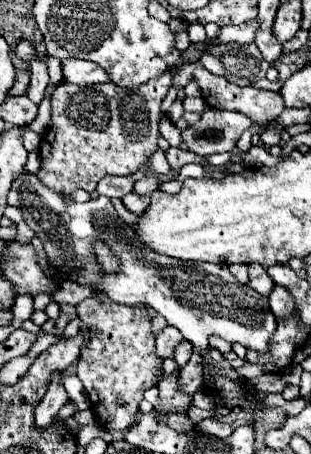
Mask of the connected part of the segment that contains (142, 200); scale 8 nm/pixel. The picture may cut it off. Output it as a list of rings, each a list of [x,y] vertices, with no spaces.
[[[133,192],[123,198],[123,204],[127,206],[127,210],[131,210],[135,214],[143,214],[143,210],[147,210],[149,202],[151,202],[149,196],[139,196],[139,194],[133,194]]]

